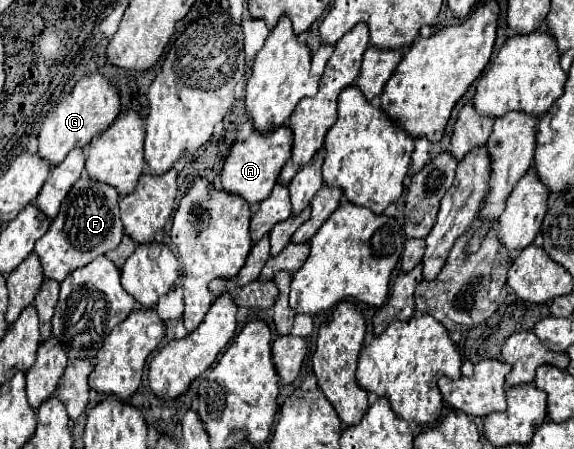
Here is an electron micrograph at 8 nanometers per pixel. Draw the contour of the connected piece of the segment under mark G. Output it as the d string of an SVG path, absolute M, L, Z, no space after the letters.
M88 71L72 89L72 93L58 103L52 115L46 117L40 135L38 135L38 153L44 155L44 159L50 161L50 165L58 165L68 151L74 147L84 147L92 141L102 129L106 129L120 113L120 91L108 77L104 77L100 71Z

